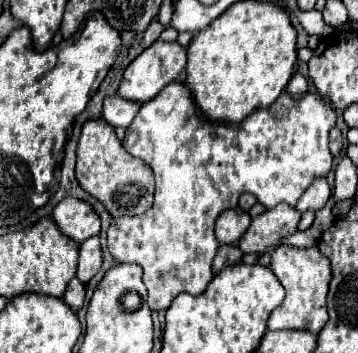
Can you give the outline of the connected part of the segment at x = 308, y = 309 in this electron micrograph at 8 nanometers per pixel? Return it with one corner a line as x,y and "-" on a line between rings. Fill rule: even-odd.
280,245
272,253
270,269
278,277
278,281
286,289
286,297
280,307
276,307
268,319
268,329
308,329
318,333
326,321
326,293
330,283
330,261
314,247
294,247
294,245

